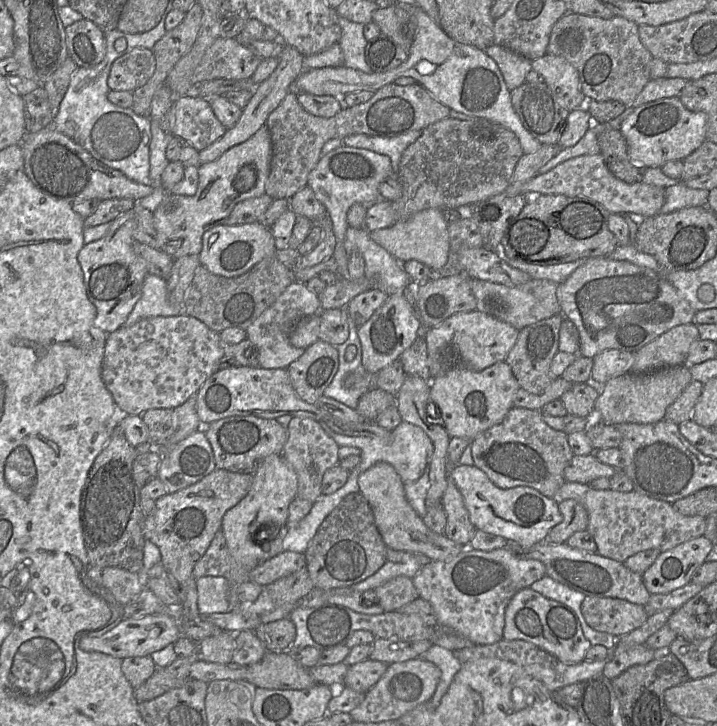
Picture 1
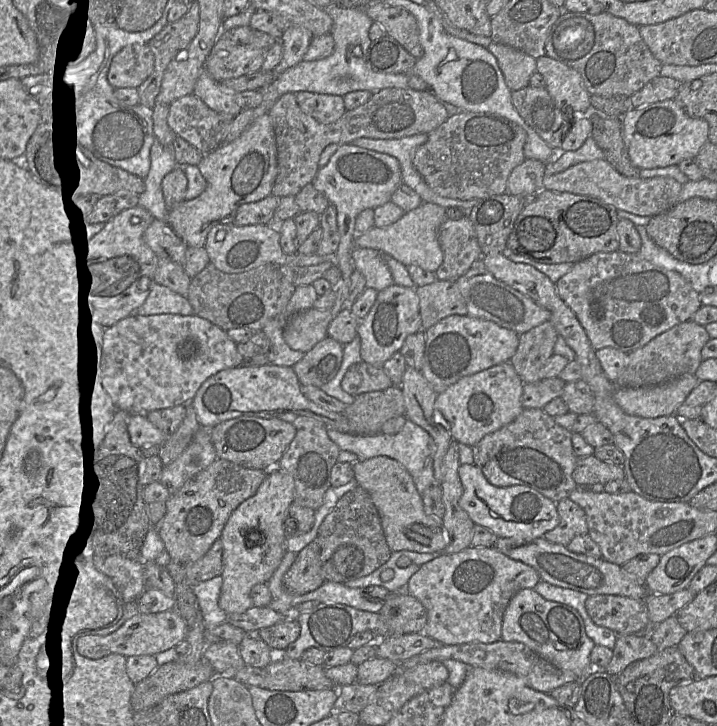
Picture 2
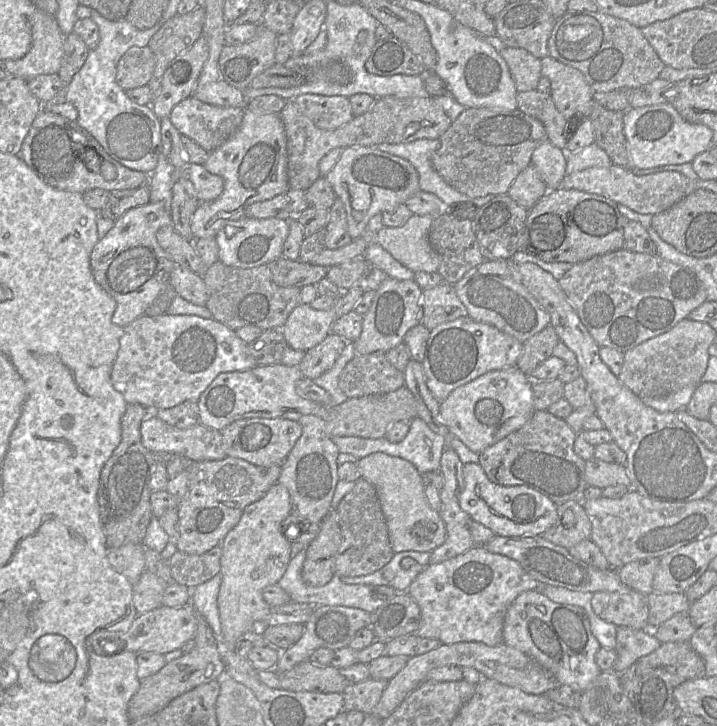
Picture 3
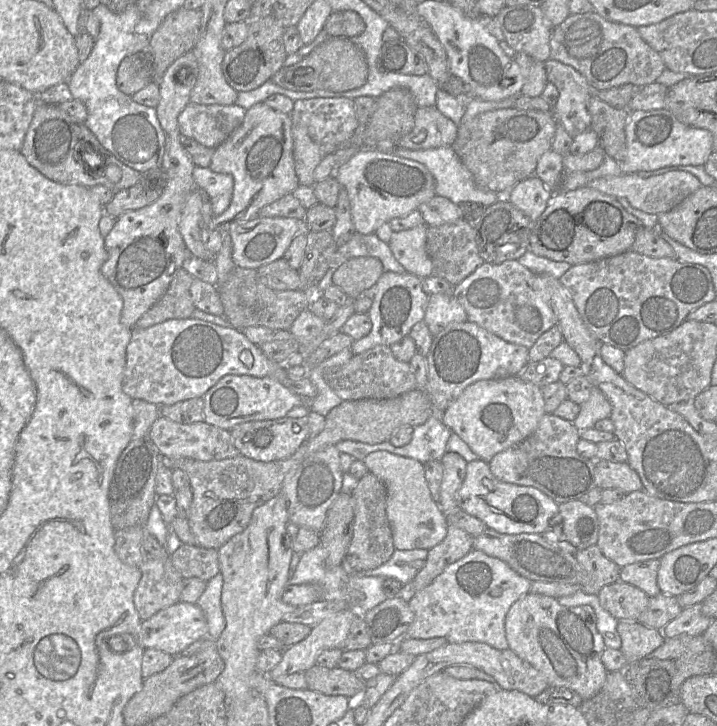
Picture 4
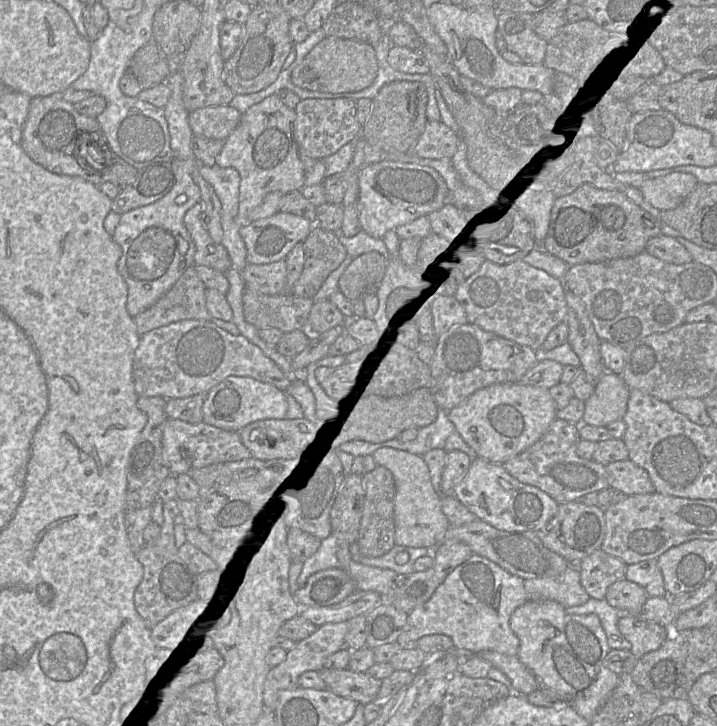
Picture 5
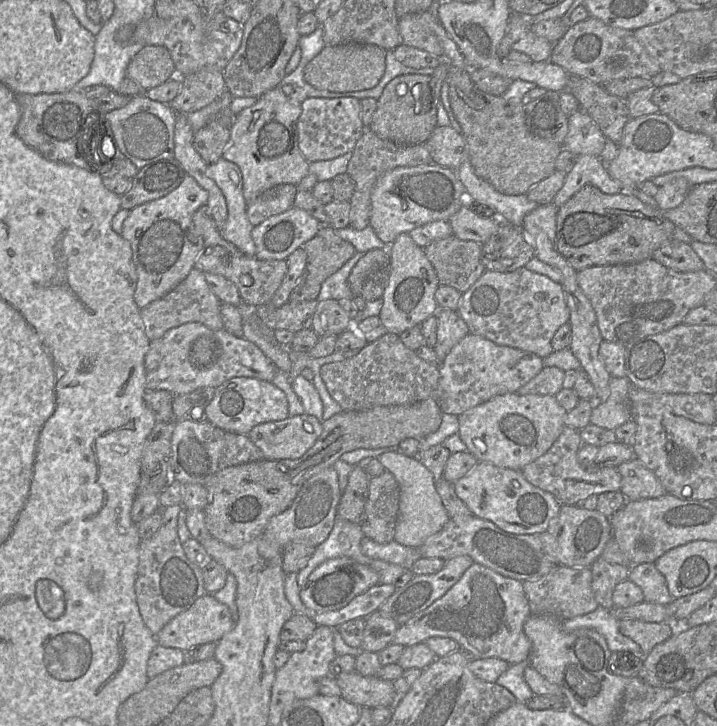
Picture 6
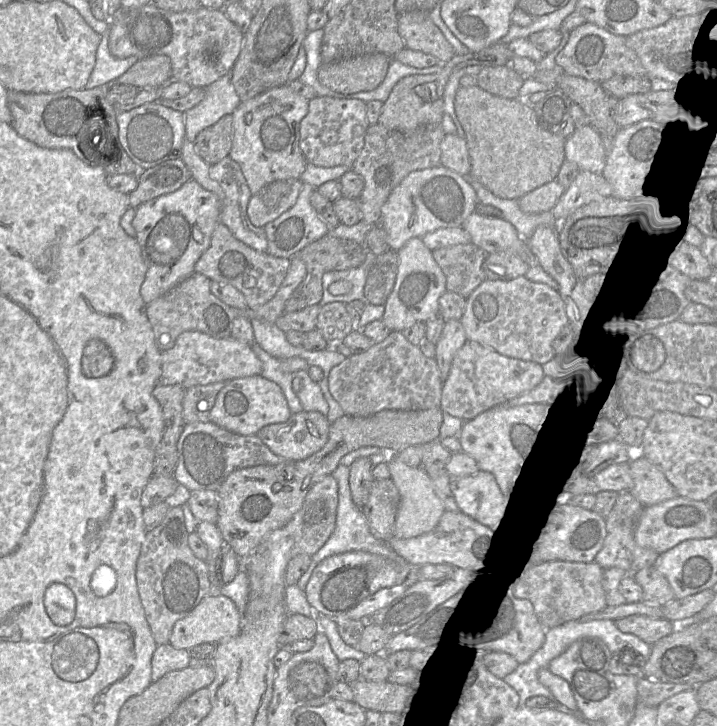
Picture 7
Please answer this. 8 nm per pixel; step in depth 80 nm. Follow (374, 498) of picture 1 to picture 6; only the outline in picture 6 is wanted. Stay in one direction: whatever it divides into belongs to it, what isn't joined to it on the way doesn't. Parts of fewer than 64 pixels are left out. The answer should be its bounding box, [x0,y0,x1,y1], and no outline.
[378,452,450,548]

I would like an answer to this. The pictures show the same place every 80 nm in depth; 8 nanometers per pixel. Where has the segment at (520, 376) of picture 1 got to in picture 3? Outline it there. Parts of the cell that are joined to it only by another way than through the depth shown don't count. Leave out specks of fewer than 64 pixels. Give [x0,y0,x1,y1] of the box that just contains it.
[516,324,558,375]

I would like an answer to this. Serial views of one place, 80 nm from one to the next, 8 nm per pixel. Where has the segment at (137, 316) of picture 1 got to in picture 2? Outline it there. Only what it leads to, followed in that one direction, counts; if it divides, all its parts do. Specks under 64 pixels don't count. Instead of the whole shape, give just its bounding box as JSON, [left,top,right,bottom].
[134,281,194,315]

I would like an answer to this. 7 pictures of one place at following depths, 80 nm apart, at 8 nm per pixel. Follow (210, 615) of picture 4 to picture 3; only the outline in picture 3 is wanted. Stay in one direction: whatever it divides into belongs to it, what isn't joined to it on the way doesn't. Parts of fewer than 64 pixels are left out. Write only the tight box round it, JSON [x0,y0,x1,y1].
[190,572,222,652]

